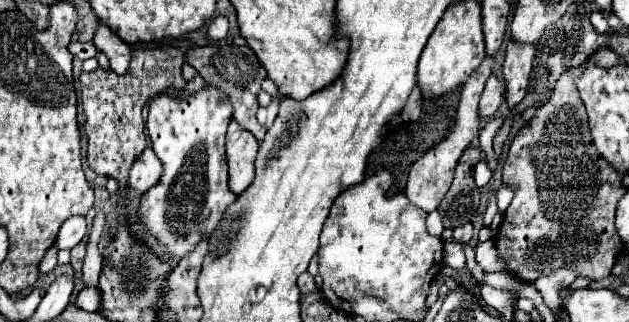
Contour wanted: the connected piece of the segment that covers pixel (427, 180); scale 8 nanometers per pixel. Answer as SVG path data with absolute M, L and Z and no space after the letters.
M485 57L483 63L471 73L471 77L467 79L467 83L463 85L463 91L461 91L461 99L459 99L459 107L457 107L457 115L455 115L455 125L451 129L451 133L439 141L435 147L431 147L423 157L419 157L413 165L411 165L411 171L409 171L409 179L407 179L407 185L405 185L405 195L407 199L425 209L427 213L437 209L441 199L445 197L451 181L453 181L453 171L455 171L455 165L459 161L459 157L463 155L463 151L469 147L469 143L473 141L473 137L479 133L479 127L481 127L481 119L479 119L479 97L481 97L481 91L483 91L483 85L487 81L487 77L493 73L493 57Z

